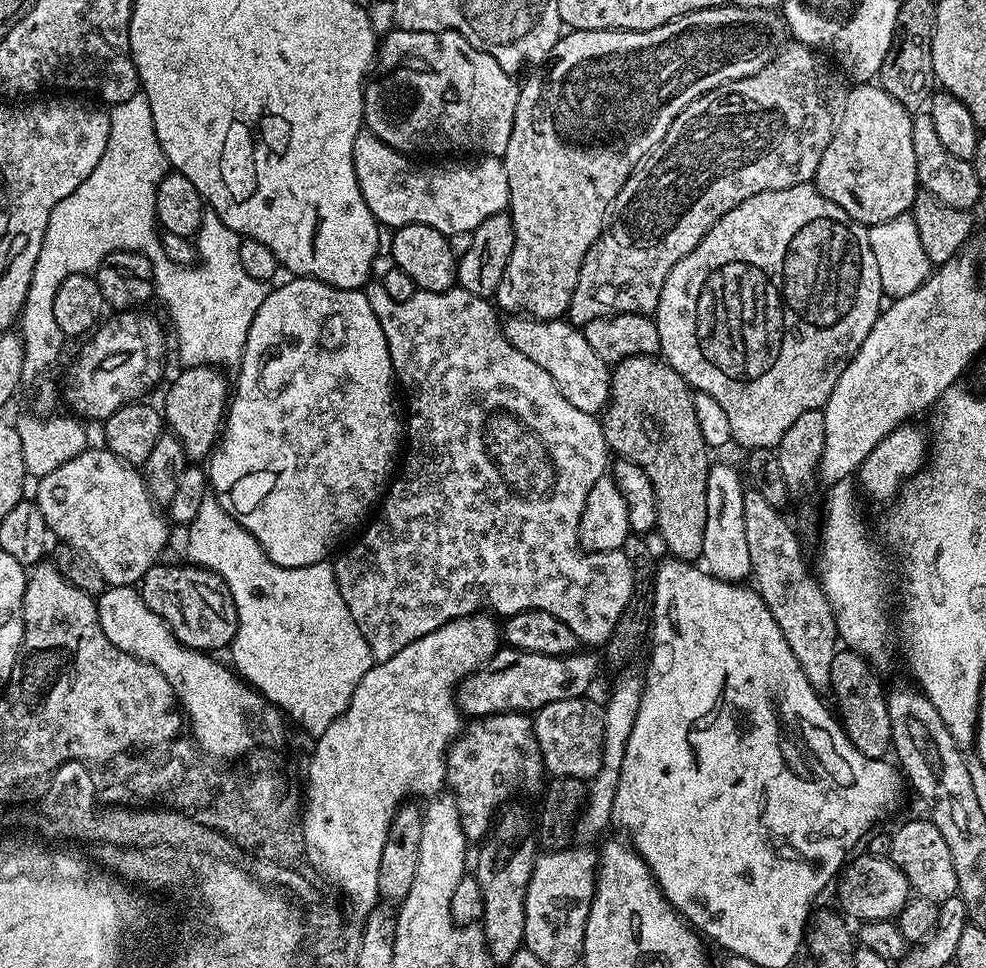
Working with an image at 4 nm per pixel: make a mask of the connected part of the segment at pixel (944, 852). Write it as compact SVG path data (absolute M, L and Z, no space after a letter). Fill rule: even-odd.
M923 819L908 820L905 824L897 826L896 832L891 833L892 841L890 842L889 857L892 864L898 866L898 870L902 870L909 889L915 895L926 898L939 906L944 900L957 895L958 892L956 875L954 874L954 858L950 858L950 846L946 846L946 838L942 838L942 833L939 832L938 826L934 826L931 819Z

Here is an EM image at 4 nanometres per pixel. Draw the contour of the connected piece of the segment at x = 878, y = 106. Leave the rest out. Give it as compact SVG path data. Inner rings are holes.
M860 82L855 85L856 88L847 93L844 97L844 107L840 109L839 117L836 121L836 128L832 131L830 142L826 146L826 150L822 154L822 162L818 162L818 170L816 171L816 179L814 181L816 189L820 191L826 198L830 198L830 202L834 202L834 206L842 206L842 210L846 210L846 214L850 214L850 218L854 218L858 223L865 226L881 224L882 222L890 222L890 218L898 218L905 215L911 209L912 203L918 195L918 181L916 179L916 163L914 162L914 138L912 137L912 116L909 109L903 108L897 100L890 98L890 94L886 94L886 90L877 86L872 82Z

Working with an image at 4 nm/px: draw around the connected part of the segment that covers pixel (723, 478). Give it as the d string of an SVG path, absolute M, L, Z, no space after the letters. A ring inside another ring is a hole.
M713 463L706 478L706 534L702 534L702 560L711 576L727 584L747 581L752 575L746 528L743 526L746 484L741 473L737 472L728 464Z

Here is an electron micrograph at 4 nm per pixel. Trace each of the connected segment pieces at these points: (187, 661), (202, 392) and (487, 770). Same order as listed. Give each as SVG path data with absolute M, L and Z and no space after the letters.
M108 586L103 594L96 600L98 610L98 622L102 626L102 634L118 646L118 650L126 650L134 658L154 666L170 682L170 686L176 691L179 707L186 717L187 723L196 728L203 746L212 749L212 752L220 755L232 755L243 752L244 748L255 749L260 744L280 744L284 740L285 717L268 703L255 688L249 686L231 667L219 664L215 655L202 652L198 648L187 648L170 630L170 626L154 610L148 608L148 603L140 597L139 591L132 586Z
M184 368L172 380L172 385L164 392L162 419L167 431L182 442L185 457L192 462L204 462L211 456L216 447L226 409L230 403L230 384L223 380L217 369Z
M499 712L497 716L482 716L473 719L469 723L472 725L469 728L467 725L453 740L444 766L446 788L456 800L460 825L468 841L483 841L491 833L494 817L513 799L511 796L515 792L532 792L545 783L544 753L540 751L536 741L532 722L533 717L523 712Z

